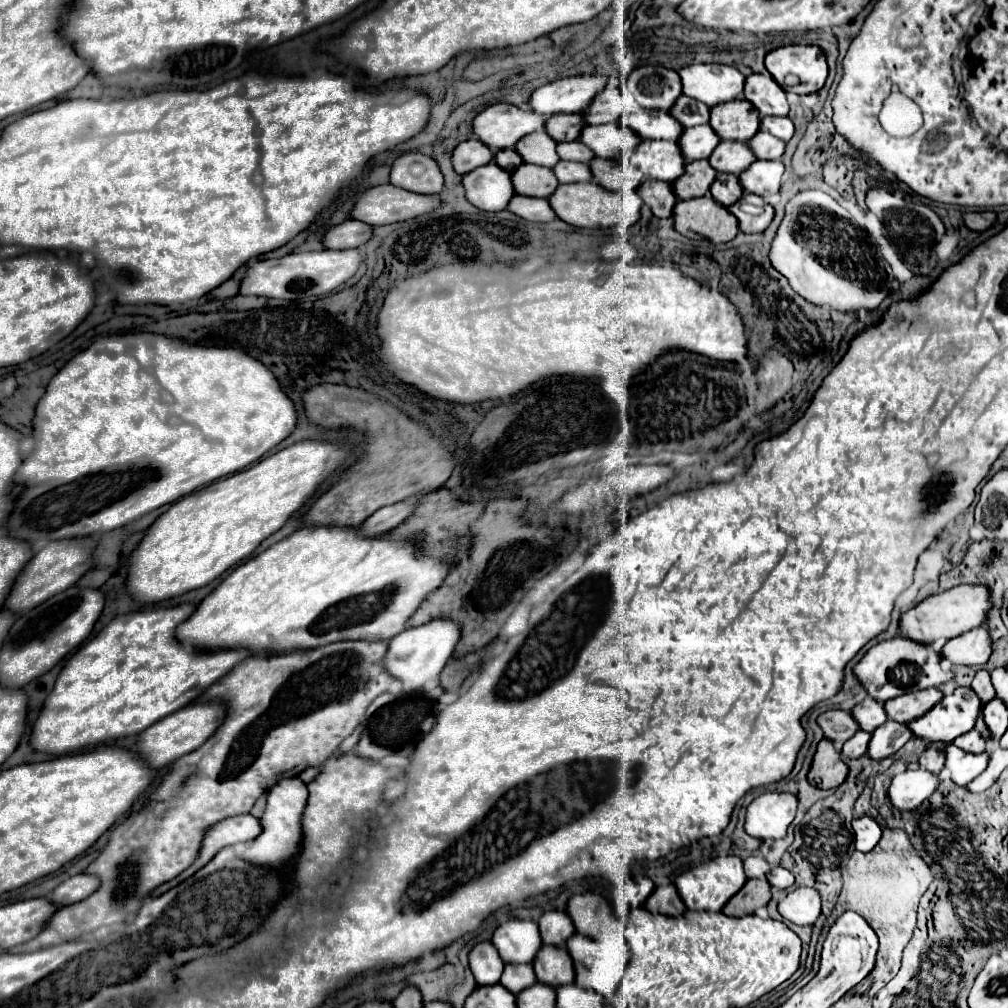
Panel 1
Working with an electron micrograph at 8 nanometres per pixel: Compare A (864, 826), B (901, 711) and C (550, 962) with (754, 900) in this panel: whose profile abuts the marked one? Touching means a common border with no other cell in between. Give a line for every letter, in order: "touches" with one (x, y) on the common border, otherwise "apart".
A: apart
B: apart
C: apart

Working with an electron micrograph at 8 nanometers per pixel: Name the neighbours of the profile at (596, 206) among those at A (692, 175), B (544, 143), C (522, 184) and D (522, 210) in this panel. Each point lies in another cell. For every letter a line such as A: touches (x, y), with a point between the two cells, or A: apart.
A: apart
B: apart
C: touches (554, 191)
D: touches (552, 207)

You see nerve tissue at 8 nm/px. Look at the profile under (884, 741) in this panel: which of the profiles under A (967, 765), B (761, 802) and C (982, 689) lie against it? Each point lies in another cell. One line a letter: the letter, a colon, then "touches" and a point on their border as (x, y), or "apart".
A: apart
B: apart
C: apart

